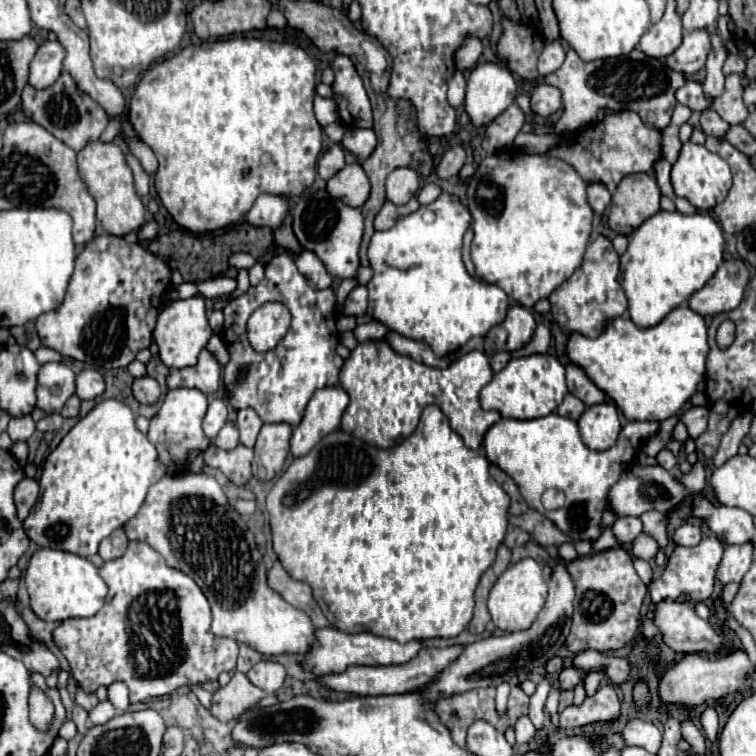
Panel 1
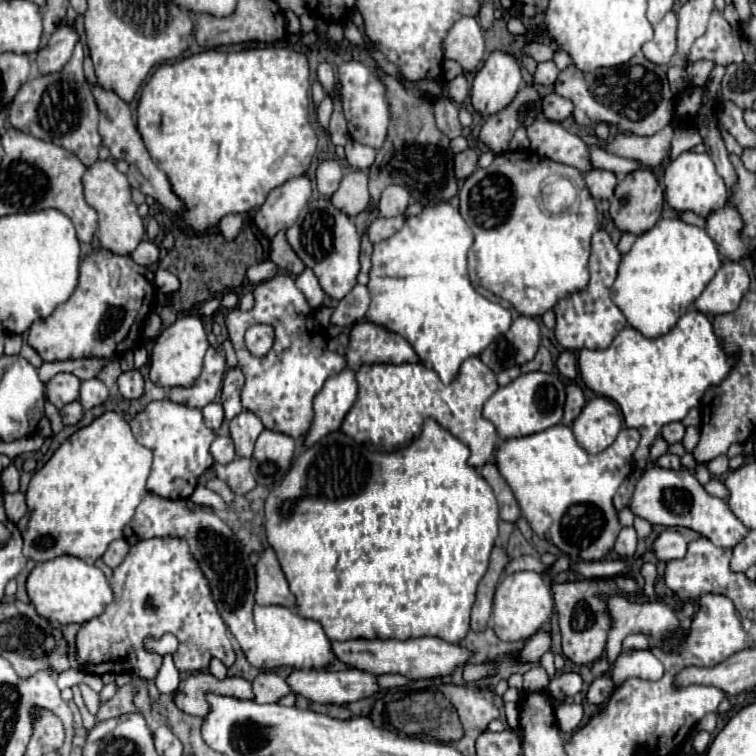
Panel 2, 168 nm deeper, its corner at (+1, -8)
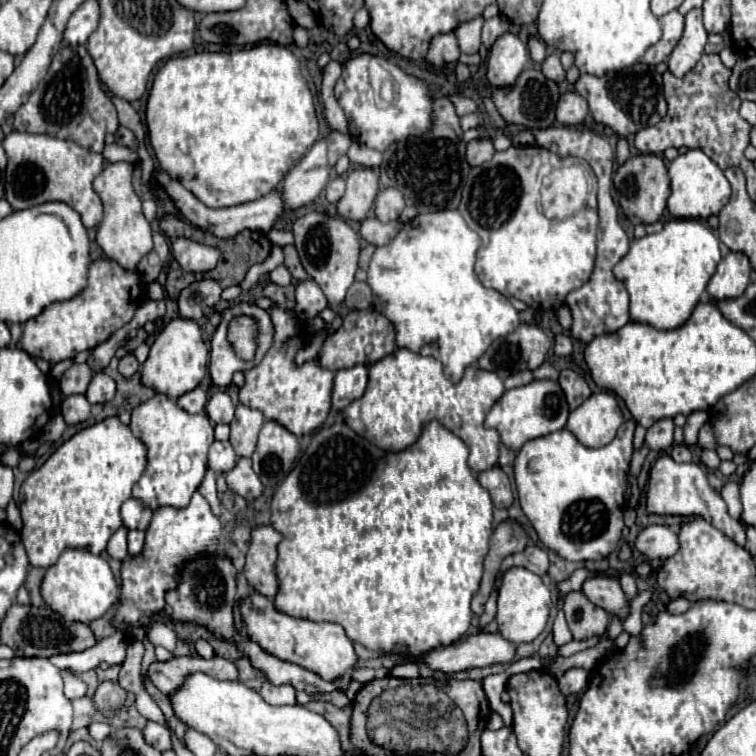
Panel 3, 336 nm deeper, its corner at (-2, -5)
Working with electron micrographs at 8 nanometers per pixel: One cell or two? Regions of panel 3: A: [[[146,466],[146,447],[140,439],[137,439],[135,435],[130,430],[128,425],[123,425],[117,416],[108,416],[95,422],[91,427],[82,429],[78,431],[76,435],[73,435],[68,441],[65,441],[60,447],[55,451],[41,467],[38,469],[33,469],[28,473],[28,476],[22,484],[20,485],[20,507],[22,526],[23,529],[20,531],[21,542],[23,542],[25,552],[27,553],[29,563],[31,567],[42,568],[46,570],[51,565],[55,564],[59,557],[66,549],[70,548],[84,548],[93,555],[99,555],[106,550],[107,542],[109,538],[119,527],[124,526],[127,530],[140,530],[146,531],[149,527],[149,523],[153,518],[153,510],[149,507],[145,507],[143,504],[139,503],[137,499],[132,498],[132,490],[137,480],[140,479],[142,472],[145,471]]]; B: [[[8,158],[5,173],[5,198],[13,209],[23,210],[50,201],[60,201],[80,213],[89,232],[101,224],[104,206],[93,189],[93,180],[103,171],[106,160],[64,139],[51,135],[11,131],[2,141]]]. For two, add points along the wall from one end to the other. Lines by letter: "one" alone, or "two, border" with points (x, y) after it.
A: two, border (131, 498), (119, 510), (123, 525)
B: one

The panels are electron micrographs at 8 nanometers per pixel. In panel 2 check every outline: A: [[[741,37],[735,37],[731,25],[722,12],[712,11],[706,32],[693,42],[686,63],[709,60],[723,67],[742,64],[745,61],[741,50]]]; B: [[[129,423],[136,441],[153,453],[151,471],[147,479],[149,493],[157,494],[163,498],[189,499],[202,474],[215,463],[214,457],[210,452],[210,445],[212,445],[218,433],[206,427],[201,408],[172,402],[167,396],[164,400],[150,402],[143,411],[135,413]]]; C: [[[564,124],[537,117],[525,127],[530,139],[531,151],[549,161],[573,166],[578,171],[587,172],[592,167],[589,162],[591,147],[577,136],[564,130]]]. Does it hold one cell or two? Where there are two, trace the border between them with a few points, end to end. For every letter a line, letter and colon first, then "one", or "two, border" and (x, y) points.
A: one
B: one
C: one

